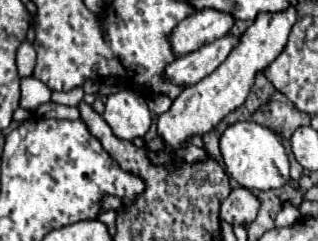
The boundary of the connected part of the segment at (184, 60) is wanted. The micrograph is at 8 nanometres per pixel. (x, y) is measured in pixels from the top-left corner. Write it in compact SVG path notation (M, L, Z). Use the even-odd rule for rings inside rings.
M226 35L222 39L216 39L214 43L208 43L206 47L200 47L198 51L178 57L174 63L170 63L170 67L166 67L166 77L172 83L194 85L208 77L220 63L224 63L238 41L240 37Z

